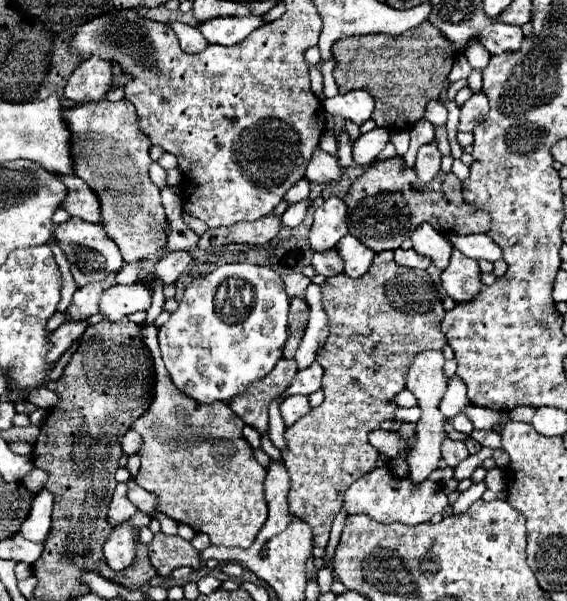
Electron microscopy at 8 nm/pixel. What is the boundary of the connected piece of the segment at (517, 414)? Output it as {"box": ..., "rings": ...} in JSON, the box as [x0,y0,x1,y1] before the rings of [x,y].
{"box":[509,406,536,423],"rings":[[[518,406],[509,412],[510,419],[514,421],[520,421],[525,423],[530,423],[536,409],[529,406]]]}

